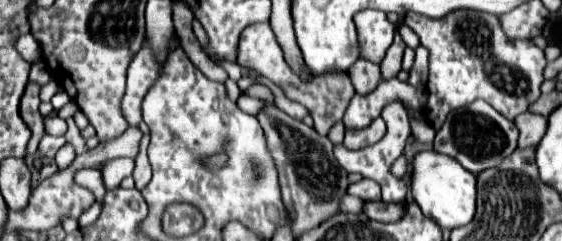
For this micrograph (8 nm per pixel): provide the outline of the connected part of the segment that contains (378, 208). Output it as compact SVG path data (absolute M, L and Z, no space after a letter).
M367 202L365 214L377 222L397 222L405 216L407 204L385 204L385 202Z

